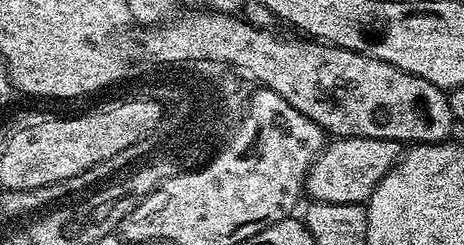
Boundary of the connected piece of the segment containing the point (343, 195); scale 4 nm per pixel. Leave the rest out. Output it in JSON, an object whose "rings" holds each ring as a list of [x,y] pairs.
{"rings":[[[365,136],[333,139],[308,170],[307,195],[312,195],[313,201],[322,204],[364,204],[372,197],[378,182],[395,166],[401,155],[402,144],[399,140],[379,140]]]}

